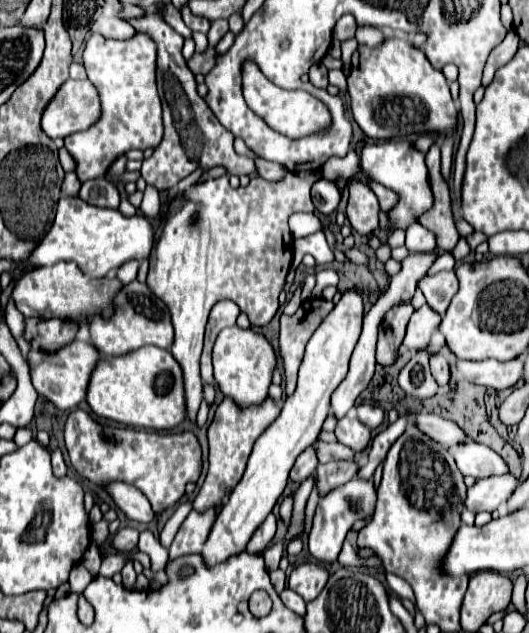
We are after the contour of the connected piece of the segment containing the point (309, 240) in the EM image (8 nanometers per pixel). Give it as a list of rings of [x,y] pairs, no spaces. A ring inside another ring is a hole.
[[[316,232],[316,234],[310,234],[306,238],[300,238],[294,242],[293,246],[293,259],[290,269],[295,271],[306,254],[312,254],[318,264],[334,262],[334,254],[326,242],[324,232]]]

